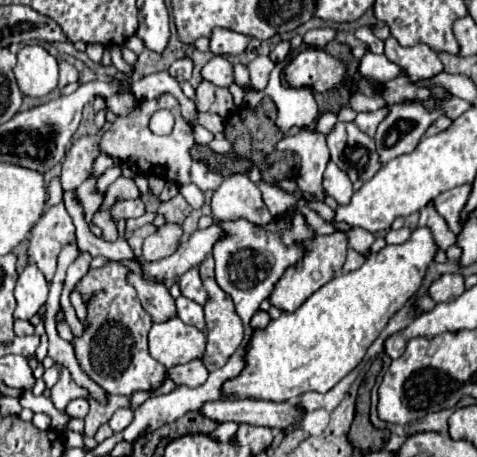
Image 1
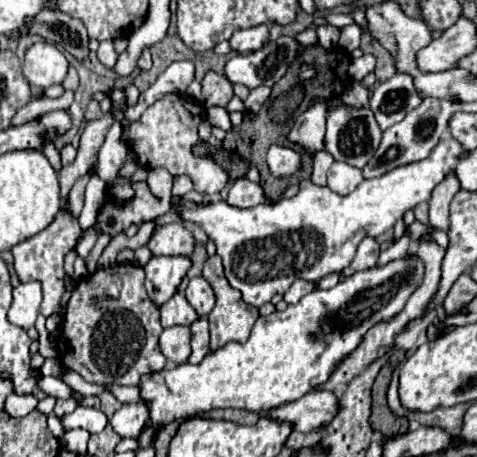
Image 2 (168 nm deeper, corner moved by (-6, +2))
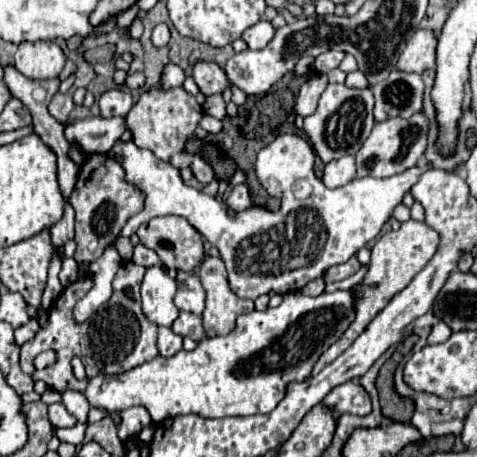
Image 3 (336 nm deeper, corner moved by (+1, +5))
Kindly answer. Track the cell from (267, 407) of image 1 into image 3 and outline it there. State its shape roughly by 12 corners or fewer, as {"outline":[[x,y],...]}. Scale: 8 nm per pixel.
{"outline":[[347,381],[325,395],[323,405],[339,415],[367,415],[367,391]]}

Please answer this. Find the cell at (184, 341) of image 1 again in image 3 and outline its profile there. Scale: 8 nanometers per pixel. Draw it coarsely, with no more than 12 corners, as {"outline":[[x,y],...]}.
{"outline":[[159,327],[157,349],[173,357],[183,349],[183,337],[169,327]]}

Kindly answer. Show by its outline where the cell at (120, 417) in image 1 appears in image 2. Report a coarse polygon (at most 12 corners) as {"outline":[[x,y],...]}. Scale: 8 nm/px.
{"outline":[[142,402],[124,404],[110,420],[122,438],[138,438],[150,422]]}

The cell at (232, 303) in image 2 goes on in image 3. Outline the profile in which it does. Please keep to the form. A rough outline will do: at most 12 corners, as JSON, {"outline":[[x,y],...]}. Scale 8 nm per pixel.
{"outline":[[205,257],[199,277],[207,291],[205,335],[227,335],[253,301],[229,289],[219,257]]}

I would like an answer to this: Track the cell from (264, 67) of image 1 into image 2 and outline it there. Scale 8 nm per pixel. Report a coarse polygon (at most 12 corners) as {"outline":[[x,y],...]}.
{"outline":[[258,86],[246,102],[246,110],[258,112],[266,102],[270,88]]}

